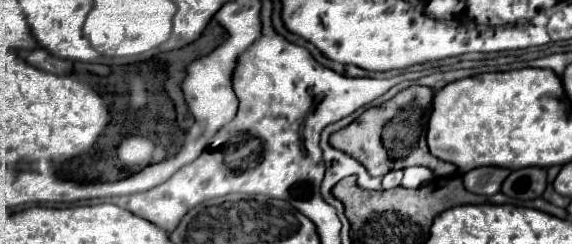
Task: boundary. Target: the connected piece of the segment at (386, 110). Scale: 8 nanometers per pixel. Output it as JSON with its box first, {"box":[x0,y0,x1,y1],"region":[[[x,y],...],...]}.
{"box":[331,86,457,176],"region":[[[409,86],[401,90],[395,98],[387,100],[379,108],[367,108],[357,120],[353,120],[343,130],[331,134],[331,146],[343,150],[345,154],[359,160],[371,176],[385,176],[393,168],[407,168],[407,166],[427,166],[433,170],[435,176],[453,174],[457,168],[449,162],[441,162],[431,156],[425,136],[427,124],[433,108],[435,92],[429,86]]]}

